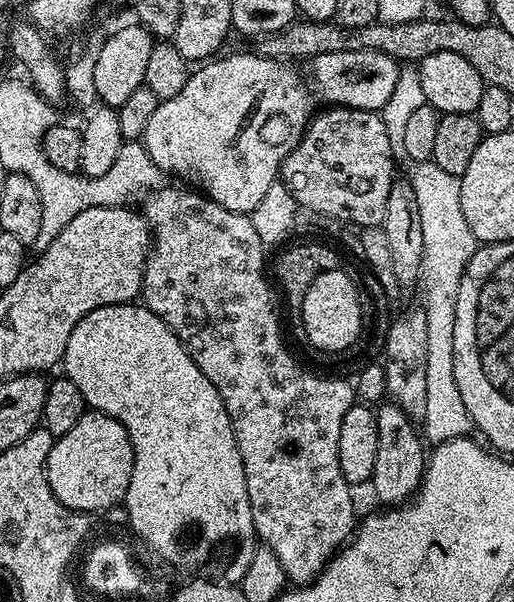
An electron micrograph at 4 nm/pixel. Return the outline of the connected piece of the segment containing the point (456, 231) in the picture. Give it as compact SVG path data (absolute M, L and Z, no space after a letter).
M420 160L412 163L410 167L409 181L416 195L424 238L424 258L420 266L419 280L421 285L423 284L421 307L425 314L425 342L429 345L429 350L425 350L426 409L421 419L421 432L428 441L431 439L432 445L436 445L449 442L453 438L470 437L473 432L469 410L465 410L461 390L457 390L457 378L453 375L453 322L457 310L457 290L461 286L465 266L469 266L473 258L477 241L473 230L469 230L469 222L465 222L465 214L461 214L459 177L441 170L441 166L437 166L431 160Z

